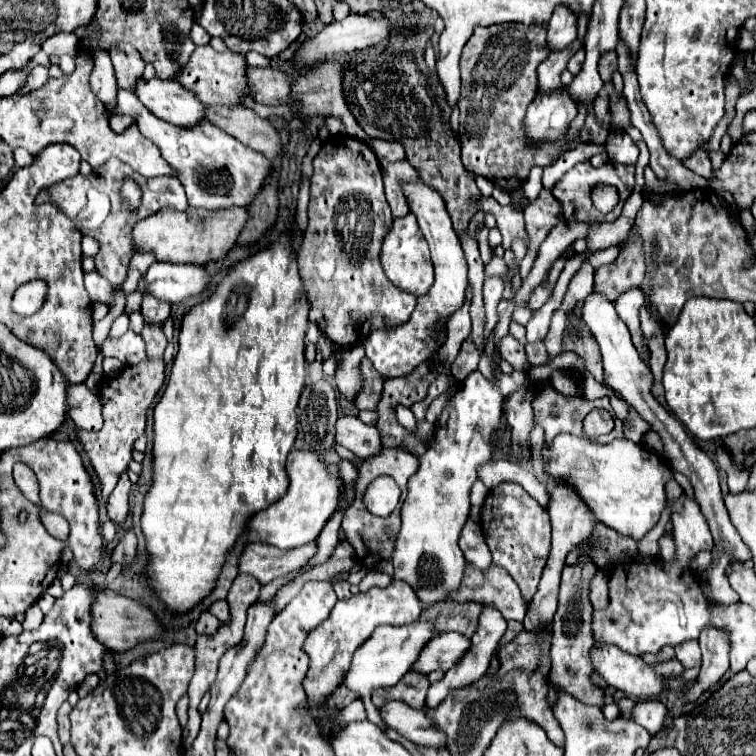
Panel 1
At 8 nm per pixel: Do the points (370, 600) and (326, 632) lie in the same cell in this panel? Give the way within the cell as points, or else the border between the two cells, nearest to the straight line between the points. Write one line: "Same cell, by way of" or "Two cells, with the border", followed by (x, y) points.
Same cell, by way of (348, 615)

